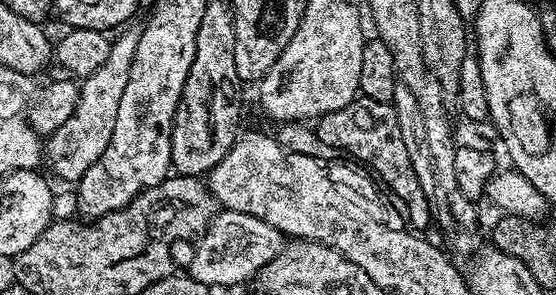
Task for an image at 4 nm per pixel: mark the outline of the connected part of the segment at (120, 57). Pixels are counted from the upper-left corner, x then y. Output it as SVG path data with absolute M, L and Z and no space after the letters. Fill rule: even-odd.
M124 29L119 32L117 39L111 40L106 61L100 66L99 73L85 78L80 83L80 100L74 111L74 117L65 121L59 129L46 139L46 163L52 166L52 171L60 179L65 179L65 184L75 184L102 157L106 145L110 145L110 133L114 133L114 121L118 121L118 104L122 102L122 93L126 93L126 81L130 81L130 65L134 61L134 49L138 49L139 30L128 31Z

